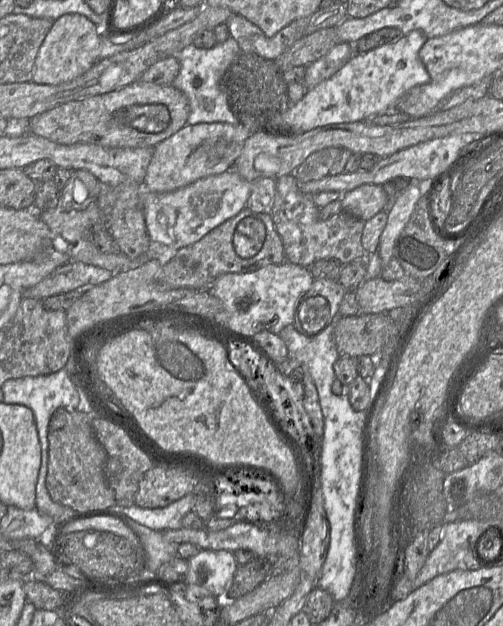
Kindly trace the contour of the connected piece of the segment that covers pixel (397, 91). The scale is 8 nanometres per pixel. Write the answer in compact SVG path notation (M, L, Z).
M414 30L395 42L354 54L332 77L308 90L300 101L291 106L282 122L295 132L305 132L329 124L366 121L385 113L411 88L430 81L419 57L427 39L422 31Z

